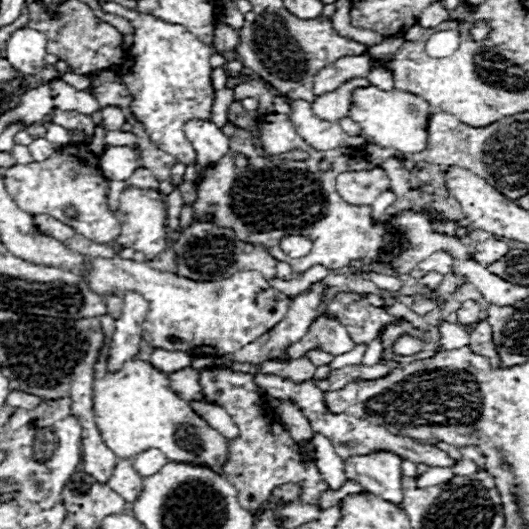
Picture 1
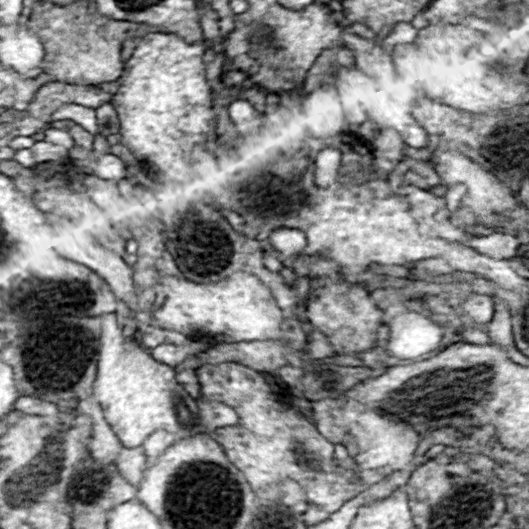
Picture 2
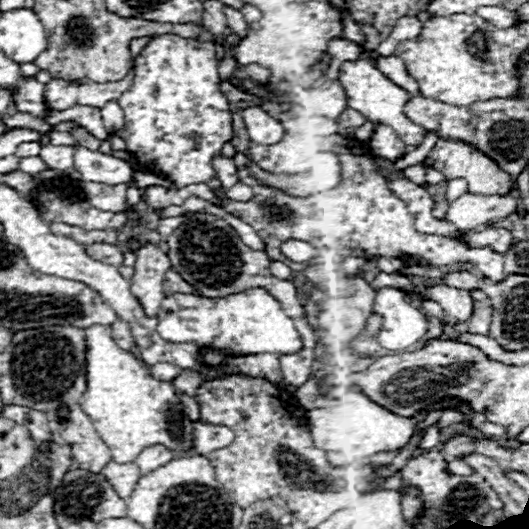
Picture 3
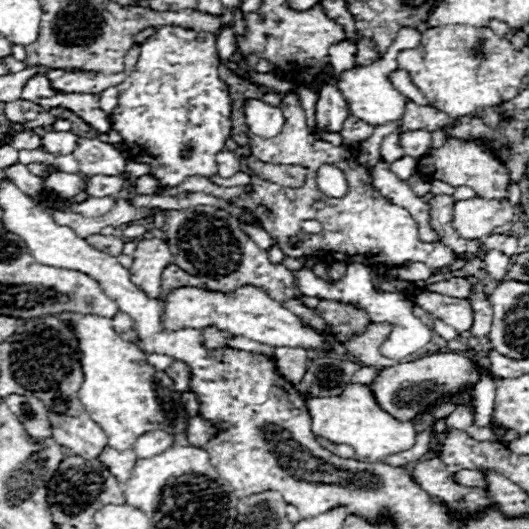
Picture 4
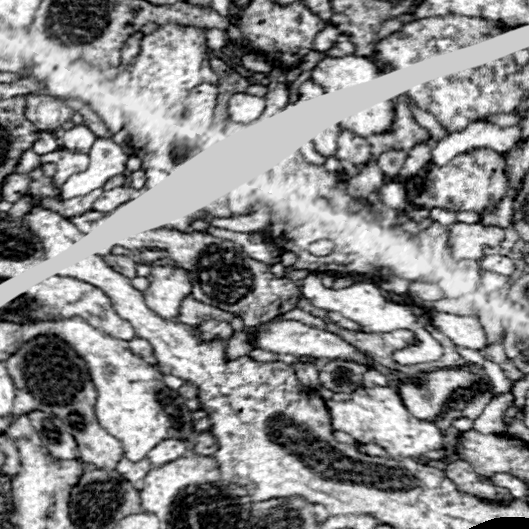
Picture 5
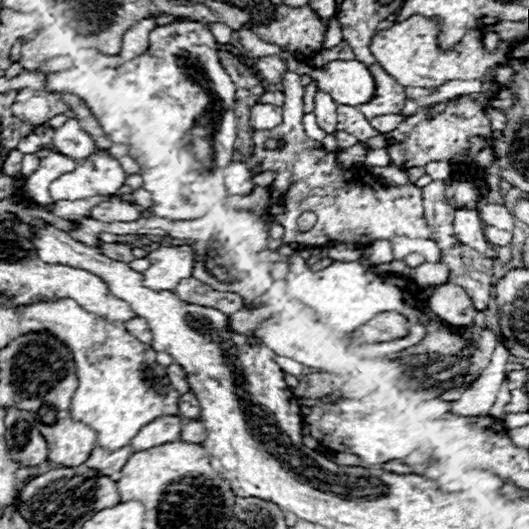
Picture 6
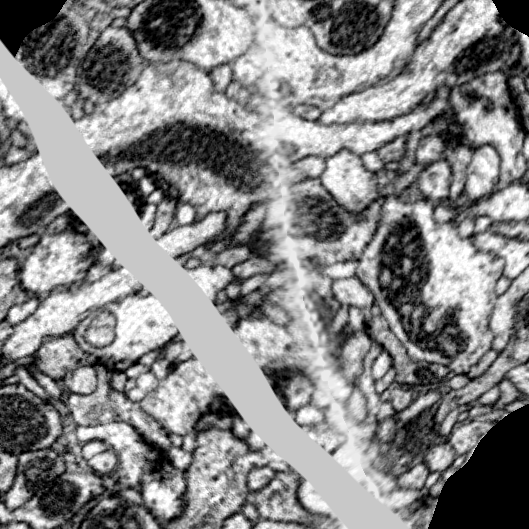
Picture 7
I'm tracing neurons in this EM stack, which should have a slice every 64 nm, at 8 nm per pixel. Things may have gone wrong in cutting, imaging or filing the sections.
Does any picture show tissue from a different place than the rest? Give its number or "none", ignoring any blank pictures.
none

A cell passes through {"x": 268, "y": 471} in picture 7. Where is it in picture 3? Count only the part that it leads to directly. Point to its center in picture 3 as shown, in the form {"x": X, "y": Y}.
{"x": 385, "y": 144}

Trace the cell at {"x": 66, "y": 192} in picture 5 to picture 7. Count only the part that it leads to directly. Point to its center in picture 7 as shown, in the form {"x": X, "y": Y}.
{"x": 482, "y": 174}

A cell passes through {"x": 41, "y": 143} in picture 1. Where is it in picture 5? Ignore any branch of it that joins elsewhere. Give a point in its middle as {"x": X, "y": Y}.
{"x": 80, "y": 139}

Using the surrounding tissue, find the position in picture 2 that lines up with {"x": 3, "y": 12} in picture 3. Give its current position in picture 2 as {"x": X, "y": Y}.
{"x": 0, "y": 18}

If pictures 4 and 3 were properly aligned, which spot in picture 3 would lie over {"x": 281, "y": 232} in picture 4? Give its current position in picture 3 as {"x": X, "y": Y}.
{"x": 283, "y": 242}

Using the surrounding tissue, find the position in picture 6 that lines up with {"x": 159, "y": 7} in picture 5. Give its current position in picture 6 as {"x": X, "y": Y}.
{"x": 166, "y": 1}

